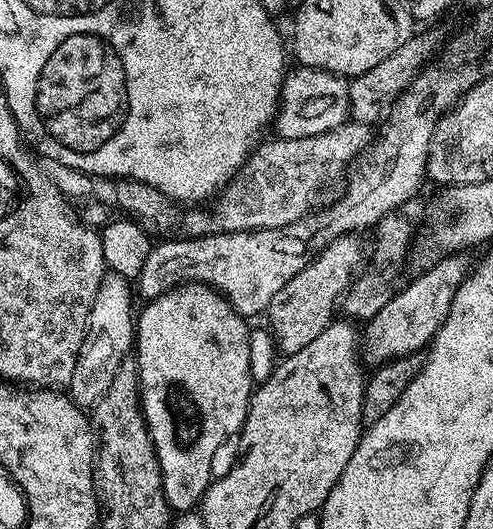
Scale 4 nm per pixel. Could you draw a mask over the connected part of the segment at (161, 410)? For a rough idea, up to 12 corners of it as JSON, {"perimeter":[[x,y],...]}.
{"perimeter":[[189,281],[137,313],[139,406],[191,511],[251,405],[248,322]]}

